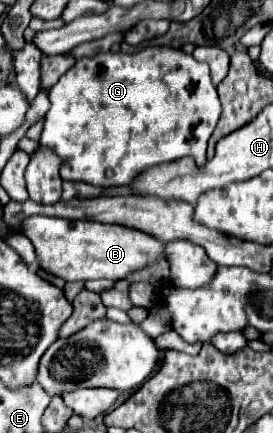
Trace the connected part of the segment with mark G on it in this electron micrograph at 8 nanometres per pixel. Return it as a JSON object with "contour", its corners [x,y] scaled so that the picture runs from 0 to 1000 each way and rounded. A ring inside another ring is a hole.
{"contour":[[[527,109],[498,122],[359,122],[344,132],[300,132],[271,145],[271,155],[256,164],[242,164],[212,192],[183,206],[183,256],[161,266],[168,270],[168,284],[161,284],[161,303],[154,303],[154,316],[147,316],[147,330],[154,335],[176,335],[176,339],[198,339],[205,353],[220,358],[220,367],[234,367],[227,386],[220,386],[220,404],[227,413],[249,413],[249,418],[308,418],[308,423],[330,423],[330,427],[359,427],[359,432],[403,432],[403,427],[469,427],[491,404],[505,404],[520,390],[535,386],[557,386],[571,376],[601,376],[601,372],[637,372],[637,367],[659,367],[659,363],[681,363],[681,358],[703,358],[718,367],[718,381],[747,381],[755,376],[755,330],[799,284],[799,270],[806,270],[806,256],[813,256],[813,242],[806,242],[806,224],[799,224],[799,210],[791,201],[777,196],[769,187],[769,159],[755,145],[725,145],[703,127],[681,127],[667,113],[637,113],[637,109]],[[410,395],[418,404],[410,409],[388,409],[388,400]]]}

